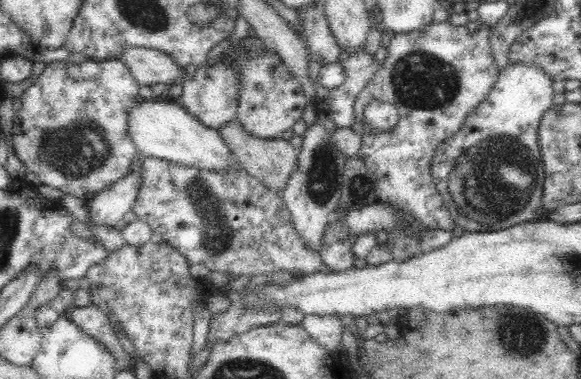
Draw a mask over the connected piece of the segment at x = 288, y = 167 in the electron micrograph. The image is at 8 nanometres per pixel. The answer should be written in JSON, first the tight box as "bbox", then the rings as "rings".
{"bbox":[218,118,298,193],"rings":[[[236,118],[231,120],[229,125],[218,130],[228,149],[234,155],[240,166],[249,175],[256,177],[269,191],[282,193],[287,187],[287,181],[297,165],[298,156],[289,140],[283,138],[261,139],[247,133]]]}

